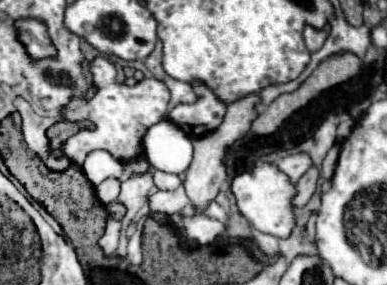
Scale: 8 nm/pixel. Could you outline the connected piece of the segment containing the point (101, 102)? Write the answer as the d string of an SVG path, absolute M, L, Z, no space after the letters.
M97 56L93 60L91 72L93 72L93 80L95 80L95 74L101 74L101 78L97 78L97 82L95 82L97 84L95 96L91 100L73 98L71 104L65 106L63 118L69 122L91 120L91 122L95 122L95 128L93 130L83 128L65 142L63 150L65 150L67 158L81 166L85 160L85 154L89 154L91 150L97 150L97 148L109 150L113 154L113 158L117 158L117 160L137 158L141 154L141 138L145 136L145 130L165 118L167 102L169 102L167 86L163 82L159 86L153 80L141 80L135 86L117 84L115 66L105 56Z

